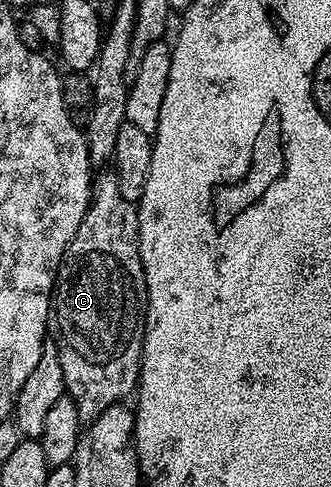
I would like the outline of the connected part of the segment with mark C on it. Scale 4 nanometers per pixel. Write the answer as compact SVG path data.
M103 170L99 175L102 176L99 179L97 176L80 229L76 229L76 237L68 245L58 267L48 324L49 334L56 341L60 369L64 369L66 394L76 401L76 409L86 425L100 417L104 409L121 404L125 400L122 398L137 388L146 332L146 278L138 248L138 209L120 193L118 177L113 170Z

